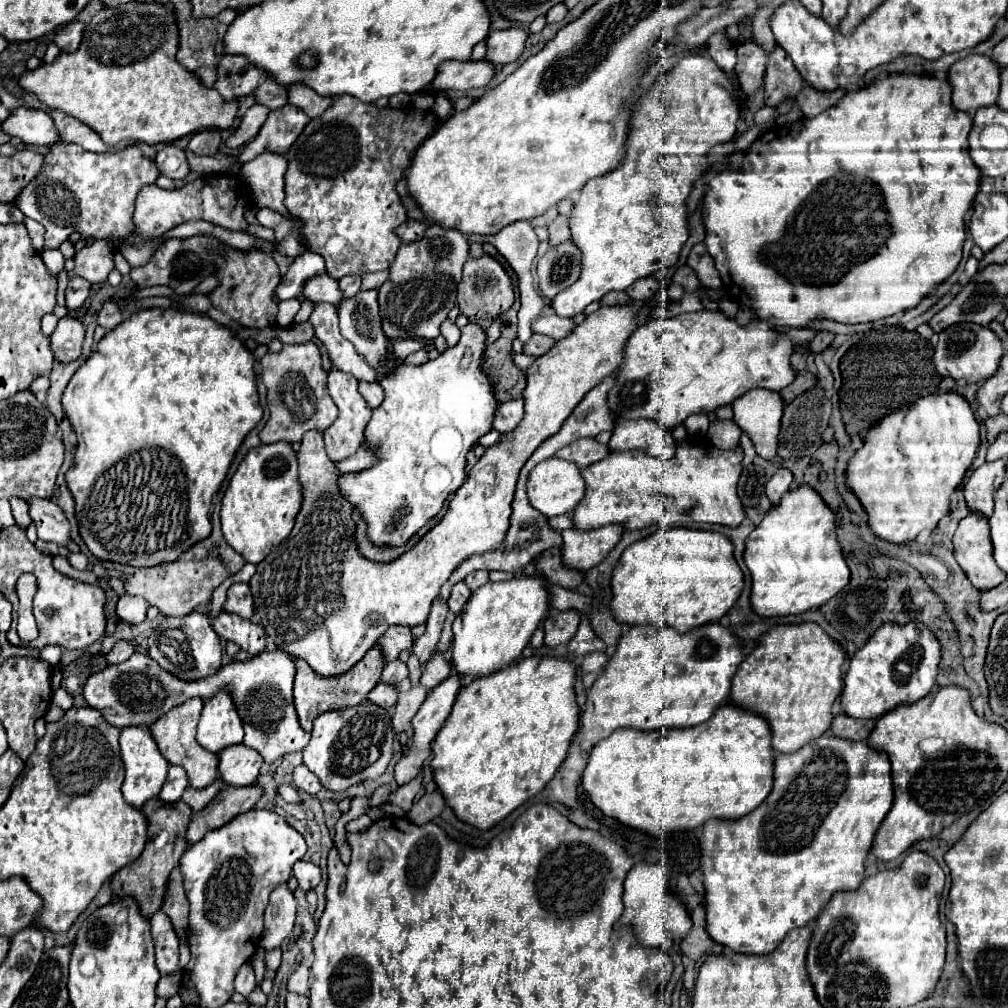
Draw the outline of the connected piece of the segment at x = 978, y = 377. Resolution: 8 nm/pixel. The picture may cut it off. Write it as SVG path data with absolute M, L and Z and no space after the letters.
M957 323L939 333L933 363L937 373L943 377L951 377L955 381L965 383L981 383L999 369L1001 357L1003 357L1003 345L989 327L977 323Z

